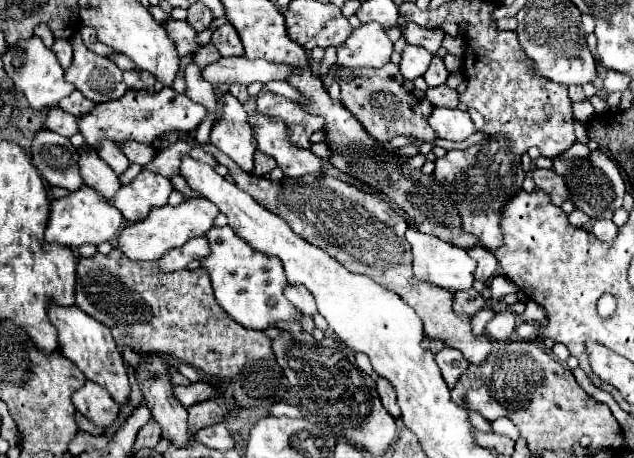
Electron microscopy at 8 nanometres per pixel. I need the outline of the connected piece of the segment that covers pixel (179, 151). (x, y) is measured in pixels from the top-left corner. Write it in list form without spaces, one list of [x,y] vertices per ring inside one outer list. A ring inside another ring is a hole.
[[[179,140],[175,144],[171,144],[169,148],[161,150],[145,168],[153,170],[153,172],[159,172],[167,178],[171,178],[173,174],[179,174],[179,164],[181,164],[181,156],[189,154],[191,152],[191,144],[187,140]]]

